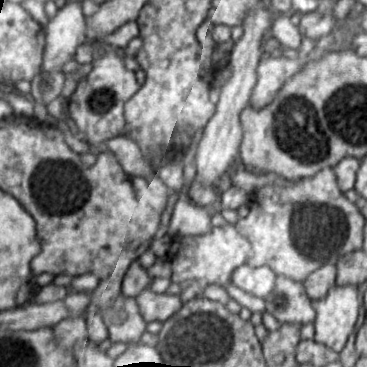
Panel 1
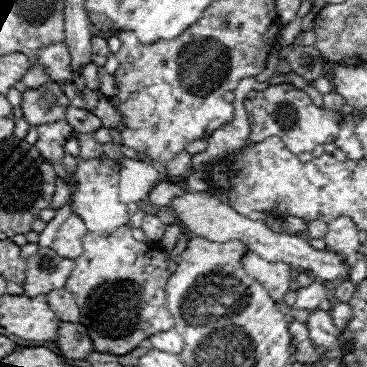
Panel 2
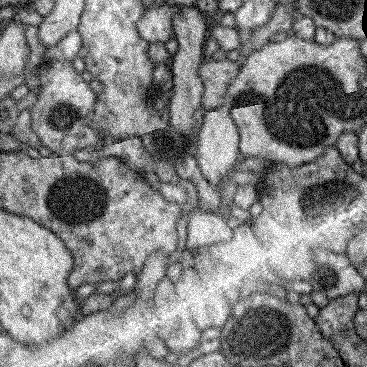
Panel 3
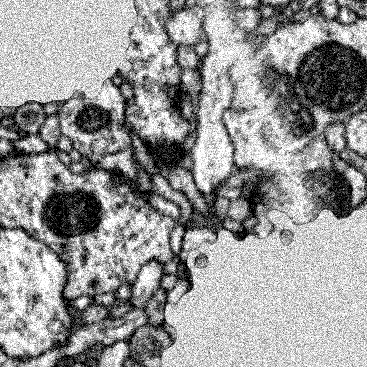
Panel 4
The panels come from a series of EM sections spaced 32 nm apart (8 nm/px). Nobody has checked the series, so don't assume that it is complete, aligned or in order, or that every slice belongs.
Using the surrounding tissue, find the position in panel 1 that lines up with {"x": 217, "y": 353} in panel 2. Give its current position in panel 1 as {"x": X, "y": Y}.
{"x": 354, "y": 123}

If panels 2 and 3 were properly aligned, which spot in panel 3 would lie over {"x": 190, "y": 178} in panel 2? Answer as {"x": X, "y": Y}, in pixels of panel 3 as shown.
{"x": 185, "y": 177}

